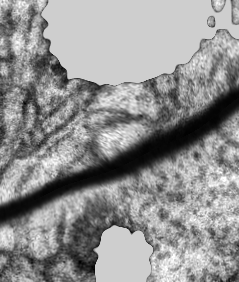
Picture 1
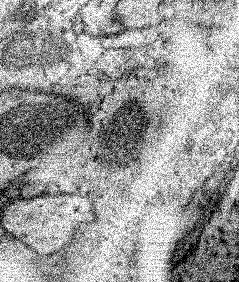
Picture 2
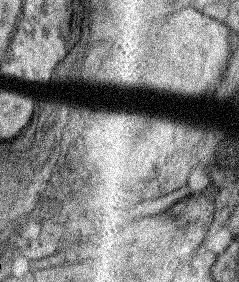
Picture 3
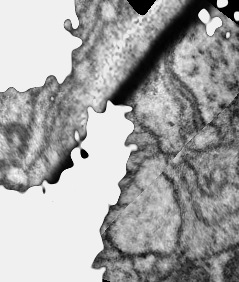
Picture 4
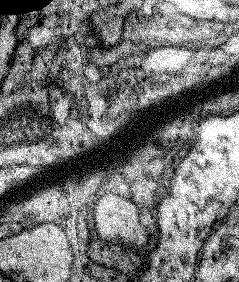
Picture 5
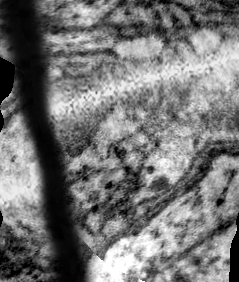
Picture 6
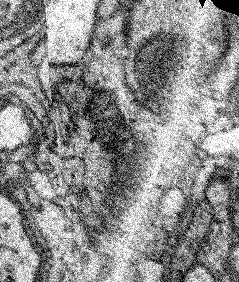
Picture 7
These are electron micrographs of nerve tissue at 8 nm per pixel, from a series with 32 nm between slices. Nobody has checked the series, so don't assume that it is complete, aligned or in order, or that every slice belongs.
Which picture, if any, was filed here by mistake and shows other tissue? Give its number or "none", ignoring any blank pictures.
1

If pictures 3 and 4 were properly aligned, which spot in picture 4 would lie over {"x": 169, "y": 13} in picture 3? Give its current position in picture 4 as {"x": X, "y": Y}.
{"x": 178, "y": 235}

